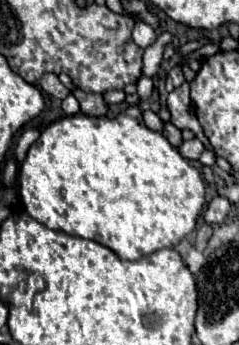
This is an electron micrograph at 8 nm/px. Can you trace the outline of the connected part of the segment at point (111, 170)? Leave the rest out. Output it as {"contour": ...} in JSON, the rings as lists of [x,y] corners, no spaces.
{"contour":[[[128,106],[116,116],[66,116],[52,122],[30,146],[18,176],[20,196],[26,212],[52,230],[100,242],[122,260],[140,260],[162,248],[176,246],[186,238],[204,206],[204,180],[180,152],[168,144],[160,132],[146,128],[142,110]]]}

